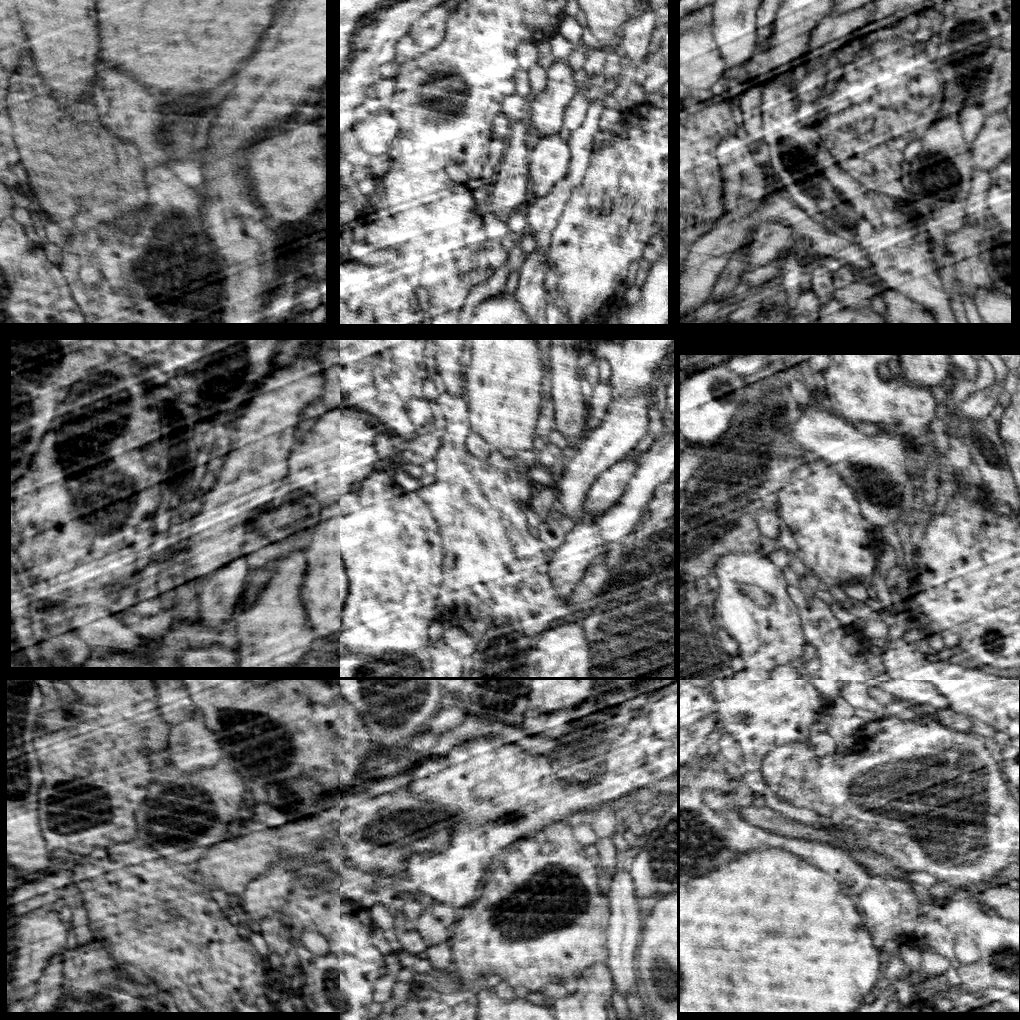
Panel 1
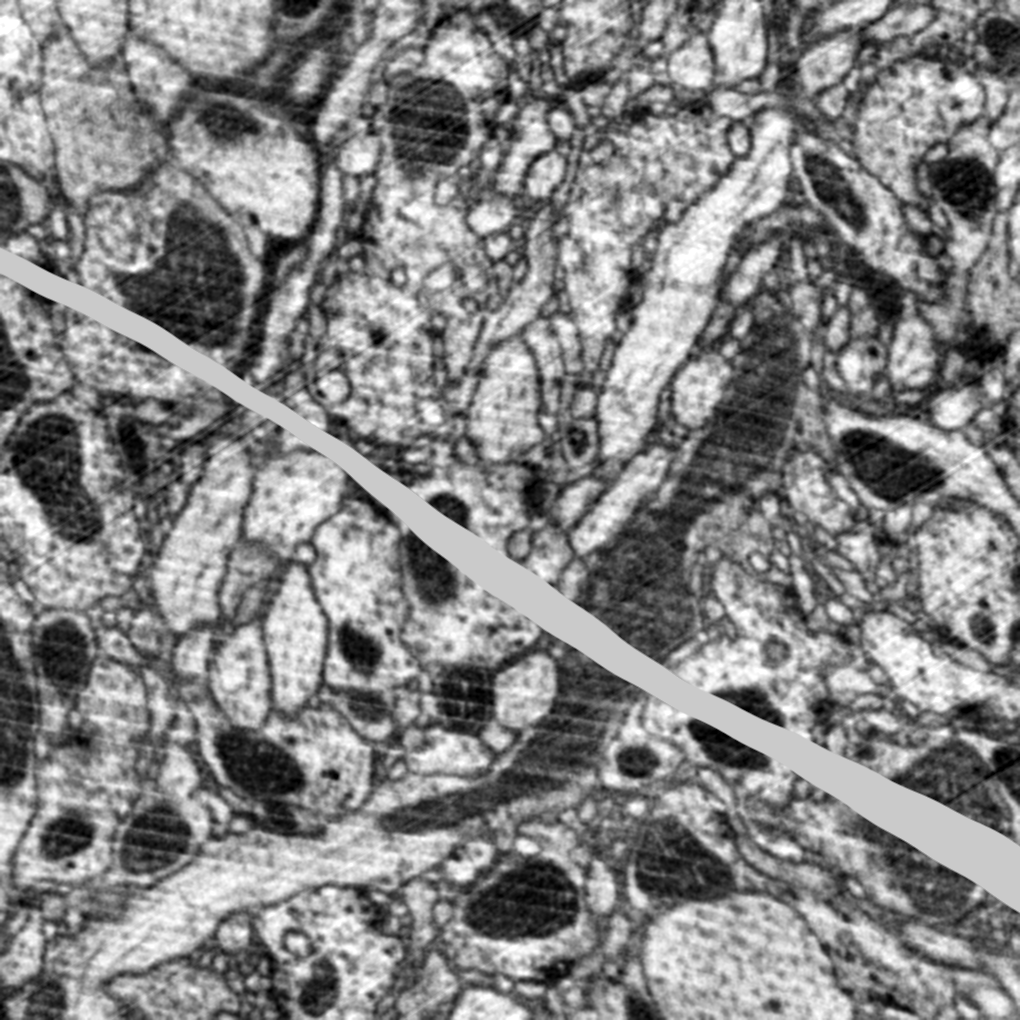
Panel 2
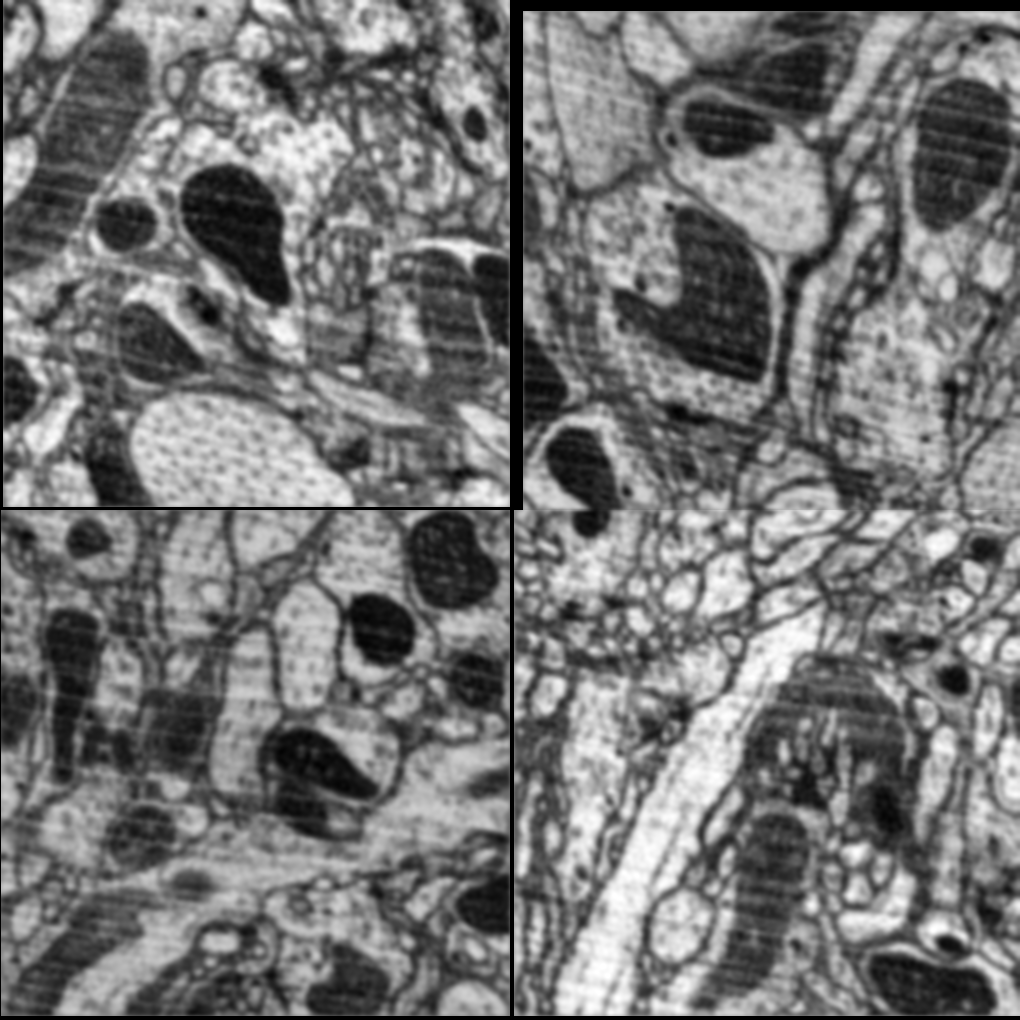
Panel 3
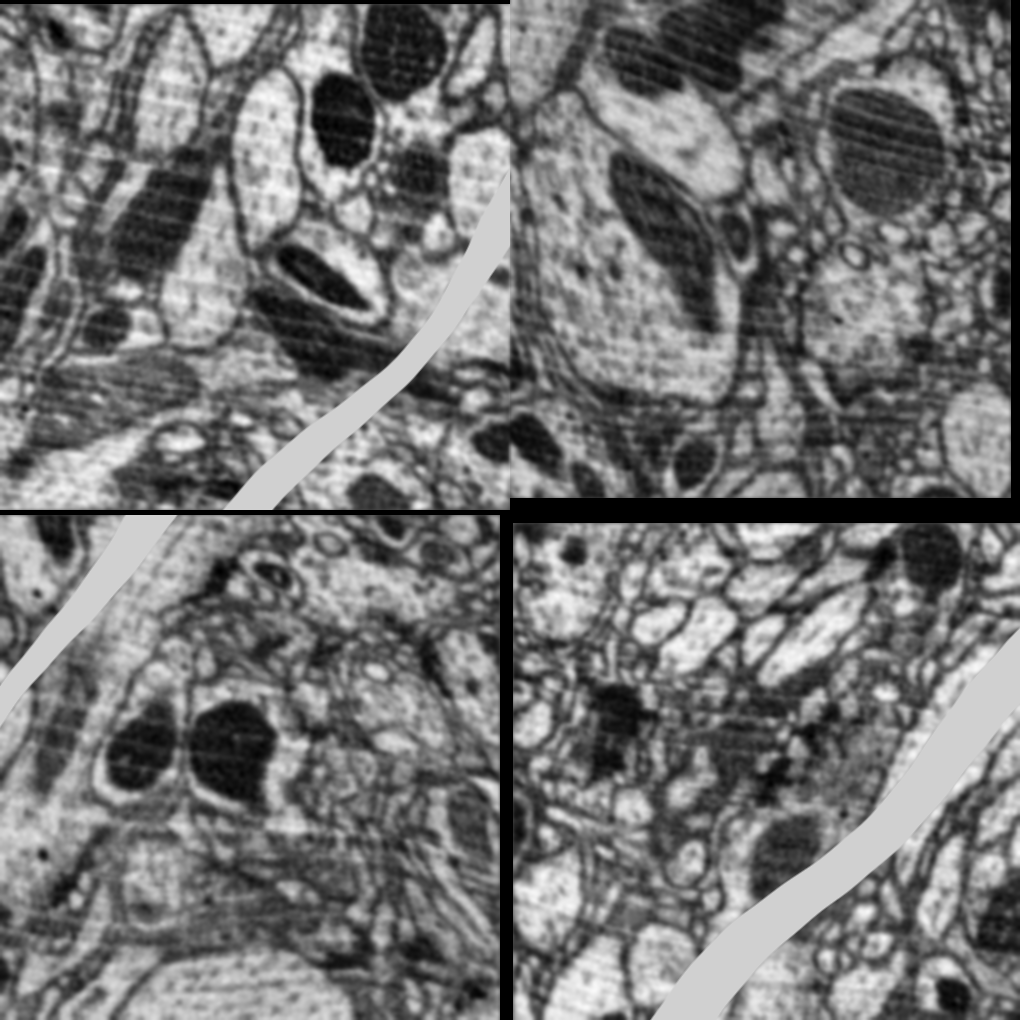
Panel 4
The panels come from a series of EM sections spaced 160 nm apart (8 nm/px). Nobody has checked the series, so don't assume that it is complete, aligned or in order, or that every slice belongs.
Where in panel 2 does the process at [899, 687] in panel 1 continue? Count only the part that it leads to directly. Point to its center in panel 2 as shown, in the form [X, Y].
[846, 683]

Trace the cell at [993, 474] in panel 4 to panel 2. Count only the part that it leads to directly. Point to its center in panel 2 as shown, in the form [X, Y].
[503, 419]

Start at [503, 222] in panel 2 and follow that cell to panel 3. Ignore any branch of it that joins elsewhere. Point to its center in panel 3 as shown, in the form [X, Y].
[993, 265]

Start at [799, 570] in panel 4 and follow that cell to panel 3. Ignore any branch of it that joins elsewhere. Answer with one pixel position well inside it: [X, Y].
[801, 555]

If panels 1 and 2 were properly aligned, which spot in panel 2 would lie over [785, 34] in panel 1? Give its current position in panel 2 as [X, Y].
[802, 35]

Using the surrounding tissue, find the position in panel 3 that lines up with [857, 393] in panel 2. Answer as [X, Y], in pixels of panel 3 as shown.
[864, 906]

